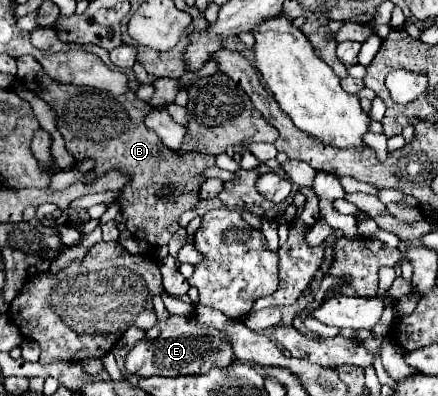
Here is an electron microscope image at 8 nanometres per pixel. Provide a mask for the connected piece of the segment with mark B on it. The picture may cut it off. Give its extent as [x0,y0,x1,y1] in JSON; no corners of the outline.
[17,55,215,247]

